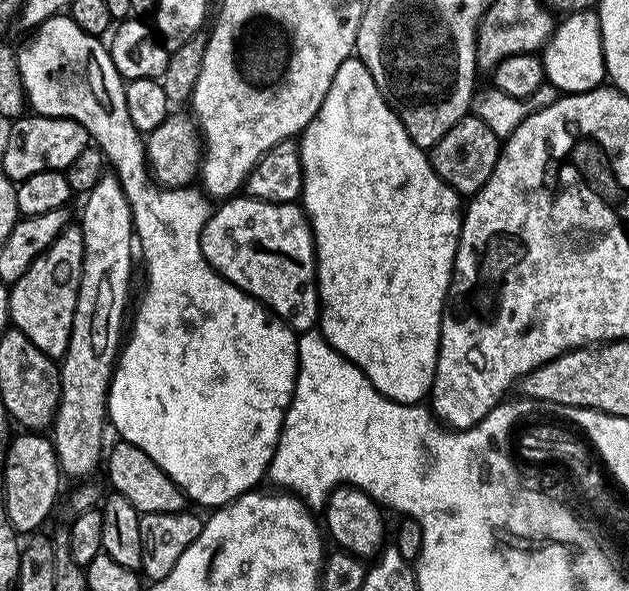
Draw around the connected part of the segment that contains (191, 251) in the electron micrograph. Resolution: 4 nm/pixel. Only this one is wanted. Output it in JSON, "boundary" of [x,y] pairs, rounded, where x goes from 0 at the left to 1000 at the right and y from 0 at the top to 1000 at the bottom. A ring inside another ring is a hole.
{"boundary":[[[86,27],[76,30],[72,37],[65,39],[64,44],[57,46],[51,52],[52,66],[41,74],[35,85],[29,83],[25,86],[27,107],[30,108],[30,129],[33,130],[33,140],[40,151],[40,164],[43,168],[45,178],[49,181],[51,191],[54,195],[64,196],[67,200],[111,200],[116,206],[124,206],[135,222],[141,225],[143,235],[151,242],[156,250],[159,250],[161,259],[165,261],[169,276],[183,289],[186,301],[192,306],[192,316],[196,325],[202,332],[205,340],[205,350],[211,360],[211,393],[215,398],[216,415],[221,418],[221,430],[231,435],[231,492],[224,497],[224,513],[218,518],[218,533],[211,538],[211,560],[203,560],[202,570],[197,574],[196,584],[191,587],[186,616],[180,628],[180,641],[173,646],[173,677],[170,682],[170,707],[180,721],[186,726],[184,739],[194,748],[207,748],[215,751],[215,758],[227,758],[227,765],[234,765],[234,772],[240,772],[240,778],[246,778],[246,785],[253,785],[253,792],[259,792],[259,799],[266,799],[266,805],[270,812],[283,822],[291,834],[294,834],[296,844],[302,851],[315,849],[320,856],[332,856],[331,860],[343,860],[347,856],[359,856],[362,849],[370,849],[383,836],[393,836],[397,829],[404,827],[410,821],[409,814],[413,809],[420,810],[423,807],[424,797],[428,794],[428,780],[434,775],[434,766],[440,756],[440,746],[447,736],[447,726],[450,724],[450,711],[453,709],[453,701],[459,694],[459,685],[466,675],[466,658],[472,648],[472,565],[461,555],[450,538],[442,535],[442,531],[434,530],[428,519],[420,518],[410,508],[410,504],[401,504],[394,494],[390,491],[382,491],[374,481],[367,481],[361,475],[348,459],[340,457],[334,443],[326,438],[323,426],[320,425],[320,389],[329,379],[335,360],[335,342],[329,333],[324,320],[312,318],[305,313],[286,315],[277,321],[270,321],[267,315],[256,315],[250,306],[245,305],[243,296],[237,291],[237,276],[231,271],[231,234],[227,232],[224,222],[215,217],[215,210],[208,210],[208,196],[202,191],[202,162],[199,161],[199,139],[192,130],[192,124],[183,115],[183,108],[176,102],[169,73],[162,69],[156,59],[140,58],[132,54],[132,47],[126,47],[126,41],[119,41],[114,30],[108,27]]]}

